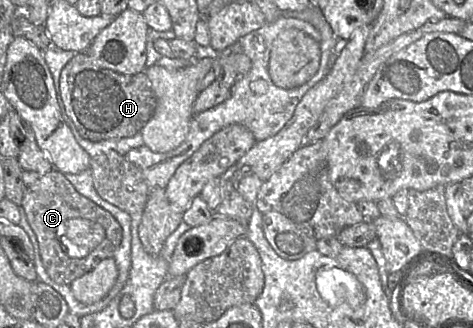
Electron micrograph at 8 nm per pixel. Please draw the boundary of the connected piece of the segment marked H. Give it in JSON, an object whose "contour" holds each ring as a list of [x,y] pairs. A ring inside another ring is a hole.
{"contour":[[[79,53],[62,69],[58,97],[80,136],[92,142],[134,136],[150,121],[157,107],[156,94],[145,72],[120,74],[101,67],[88,53]]]}

